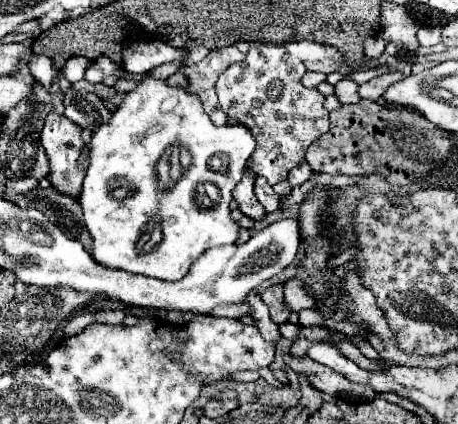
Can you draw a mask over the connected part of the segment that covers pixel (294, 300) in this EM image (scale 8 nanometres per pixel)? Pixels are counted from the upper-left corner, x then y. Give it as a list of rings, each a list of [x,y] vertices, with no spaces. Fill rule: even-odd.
[[[297,277],[284,284],[284,302],[291,313],[299,313],[301,309],[317,309],[317,299],[311,297],[304,281]]]

